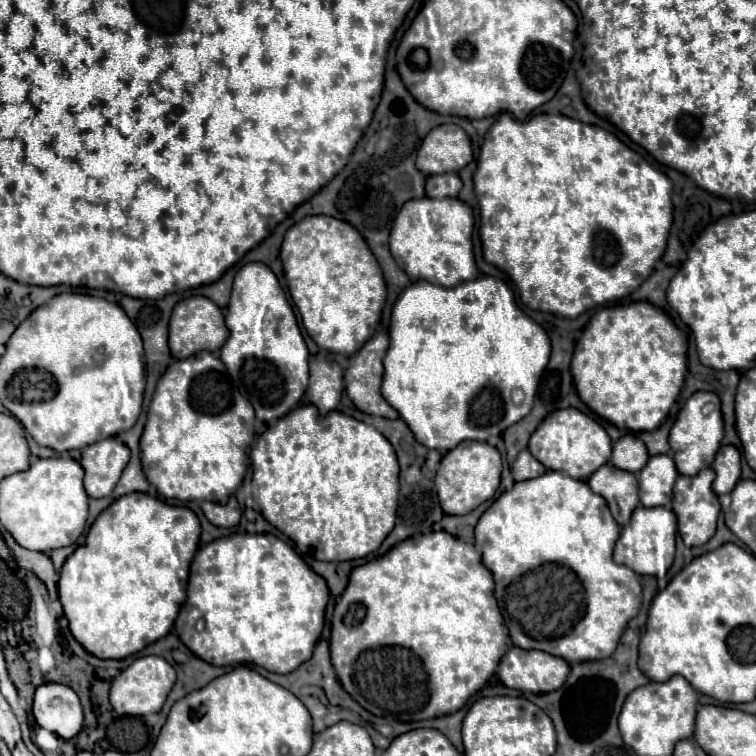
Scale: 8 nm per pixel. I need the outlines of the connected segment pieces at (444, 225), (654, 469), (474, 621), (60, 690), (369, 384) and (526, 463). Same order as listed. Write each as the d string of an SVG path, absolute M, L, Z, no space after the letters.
M421 197L421 199L411 199L401 207L401 213L397 213L393 221L393 229L389 235L389 249L391 255L395 257L397 265L415 279L425 279L433 285L441 287L455 287L463 281L475 279L479 275L473 259L473 211L467 203L461 199L453 197L443 197L443 199L433 199L433 197Z
M671 455L649 457L647 465L637 473L639 497L645 507L671 507L673 485L677 479L675 461Z
M433 531L429 535L419 535L419 537L409 537L401 543L397 543L391 551L387 551L383 557L369 561L365 565L359 565L351 571L349 575L349 585L339 597L339 603L335 603L335 611L331 617L331 663L337 671L337 677L343 685L343 689L369 713L383 713L379 717L385 719L395 719L395 721L421 721L421 719L431 719L439 715L449 715L455 713L465 705L465 701L482 690L495 675L497 665L505 651L509 649L509 633L503 623L503 615L497 607L495 595L493 595L493 575L485 565L481 563L481 553L469 545L459 541L447 531Z
M45 683L37 687L33 699L33 715L39 727L73 739L83 727L83 709L77 693L61 683Z
M385 333L373 335L355 355L349 357L349 367L345 369L345 389L355 407L369 415L379 415L387 419L397 419L399 413L383 399L381 395L381 379L383 379L383 357L389 347L389 337Z
M523 449L517 455L517 459L515 459L513 467L511 467L511 473L513 473L513 479L515 481L525 481L525 479L533 479L533 477L545 475L547 473L547 467L541 465L527 449Z

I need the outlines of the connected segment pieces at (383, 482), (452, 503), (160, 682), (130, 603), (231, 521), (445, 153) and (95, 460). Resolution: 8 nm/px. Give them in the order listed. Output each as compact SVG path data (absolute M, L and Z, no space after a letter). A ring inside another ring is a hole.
M299 405L297 409L293 409L287 417L279 419L279 423L273 427L273 429L267 429L259 443L253 445L251 449L251 467L253 471L253 478L251 487L253 488L253 499L257 503L257 509L261 511L261 515L273 525L277 527L283 535L287 535L295 545L297 549L303 553L303 555L311 555L313 559L319 559L319 561L349 561L349 559L359 559L359 557L365 557L369 553L373 553L375 549L381 547L383 539L391 533L393 525L395 525L395 513L397 513L397 497L399 497L399 463L397 463L397 457L395 457L395 451L391 447L391 443L371 425L365 425L361 421L355 421L353 417L347 417L347 415L341 415L337 411L333 413L327 413L325 419L317 419L319 417L319 411L315 405ZM297 413L297 417L303 417L295 423L289 425L291 417Z
M463 441L451 449L439 463L435 485L441 509L447 515L465 515L483 501L491 499L501 481L501 455L499 451L481 441Z
M147 655L135 659L127 669L123 669L111 683L111 705L119 715L149 715L161 711L167 693L175 683L175 669L157 655Z
M147 493L115 499L91 525L85 543L67 557L57 583L59 601L73 637L99 659L123 659L165 637L185 601L187 565L199 543L199 519L191 509L169 505Z
M229 497L227 503L213 503L213 501L203 501L201 509L205 517L219 527L233 527L241 519L241 507L235 501L235 497Z
M453 123L431 129L423 139L417 155L417 169L425 175L449 171L457 173L473 159L467 133Z
M115 437L101 439L81 451L85 491L89 497L107 497L129 463L129 447Z

